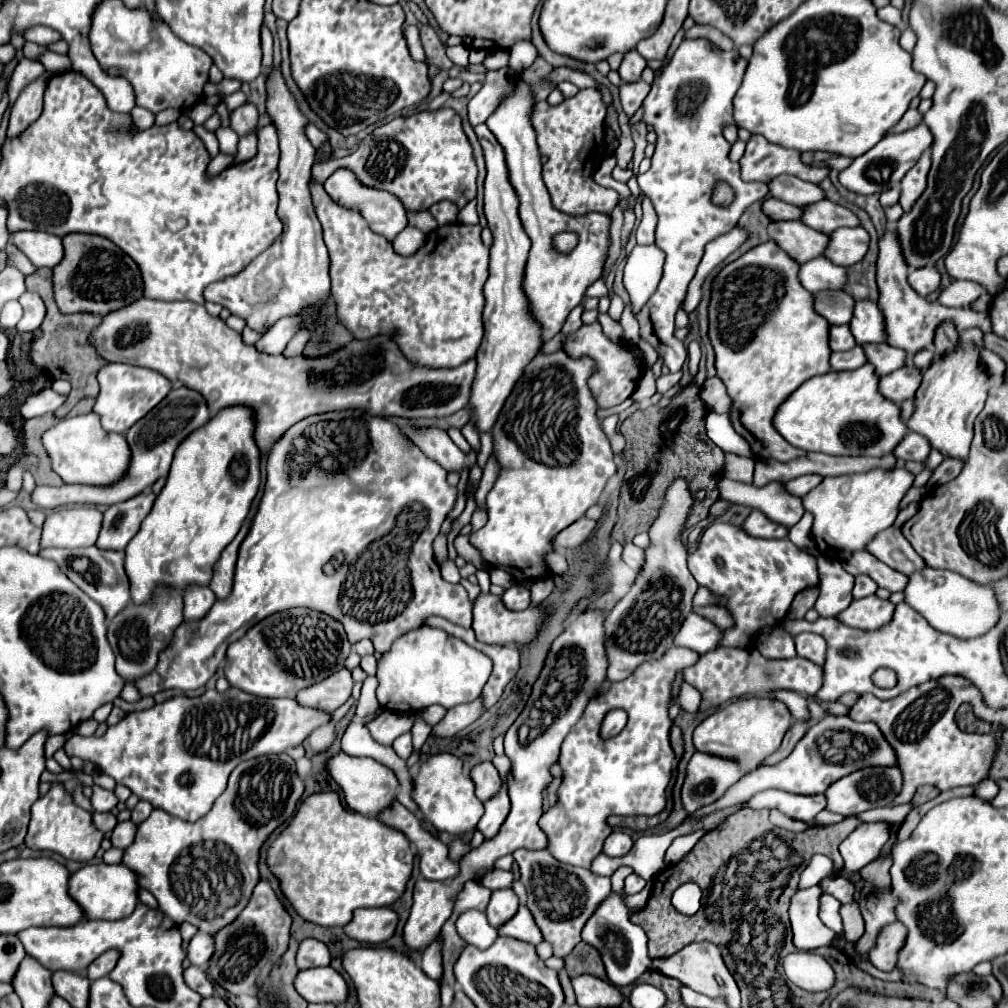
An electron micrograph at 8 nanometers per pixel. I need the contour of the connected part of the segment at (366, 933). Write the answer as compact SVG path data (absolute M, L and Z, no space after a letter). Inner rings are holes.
M388 907L378 909L360 909L352 915L352 923L346 923L342 929L350 939L362 943L384 943L394 935L398 915Z

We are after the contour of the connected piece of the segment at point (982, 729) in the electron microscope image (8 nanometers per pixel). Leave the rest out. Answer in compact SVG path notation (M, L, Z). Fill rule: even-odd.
M962 705L958 711L956 711L956 723L962 731L972 731L972 733L988 733L990 731L990 725L986 725L984 721L976 719L972 709L968 705Z

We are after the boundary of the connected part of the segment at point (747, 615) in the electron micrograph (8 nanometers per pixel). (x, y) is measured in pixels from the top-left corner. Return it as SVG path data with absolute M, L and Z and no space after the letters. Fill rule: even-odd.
M714 521L702 533L696 551L688 557L688 567L698 585L724 599L722 605L734 619L734 627L722 631L720 647L750 649L754 645L754 633L786 617L796 593L810 585L818 585L816 559L800 551L790 539L750 537L740 527L720 521ZM716 557L722 559L722 565L716 563Z

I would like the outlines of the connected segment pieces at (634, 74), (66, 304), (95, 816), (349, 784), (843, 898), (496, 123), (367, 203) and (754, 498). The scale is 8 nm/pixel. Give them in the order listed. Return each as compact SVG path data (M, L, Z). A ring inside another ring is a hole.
M632 49L632 51L628 51L624 55L618 73L620 73L620 77L622 77L624 83L632 83L632 81L640 81L640 75L642 75L644 67L646 67L644 57L636 49Z
M72 233L62 237L64 259L52 269L54 299L62 313L88 311L106 315L142 297L142 277L138 265L112 241L100 235Z
M92 813L92 823L96 829L100 829L102 833L108 833L114 829L114 825L118 823L116 817L112 813Z
M344 751L334 755L332 759L326 761L326 771L328 775L338 783L344 795L344 803L362 815L378 815L384 807L388 807L394 799L394 791L398 787L396 775L384 767L382 763L370 759L370 757L350 757Z
M842 877L836 879L822 879L822 883L818 883L820 889L828 895L834 895L840 903L852 903L852 895L854 895L854 885Z
M518 77L514 89L508 95L504 95L500 105L488 117L486 125L496 135L498 143L504 147L508 179L520 201L518 215L526 235L532 241L532 249L524 269L524 295L528 295L530 299L528 303L532 307L532 315L536 315L536 323L542 323L542 343L546 343L556 333L560 333L568 313L576 305L580 305L586 289L602 275L602 267L610 245L610 217L602 213L574 217L558 211L552 205L546 185L542 181L540 149L536 143L536 131L532 127L534 105L536 101L532 87L524 83L522 77ZM564 231L572 231L578 235L578 245L570 253L558 253L554 249L554 235Z
M338 169L338 171L334 171L334 173L328 177L328 181L324 183L324 189L326 189L326 193L328 193L336 203L342 203L342 205L346 205L346 207L356 207L356 209L364 215L364 219L368 221L370 229L372 229L374 233L384 235L384 237L390 239L390 241L406 227L406 209L402 207L400 199L396 199L392 193L364 187L350 169Z
M720 475L716 479L716 485L720 491L720 497L734 501L738 505L760 509L774 523L780 523L788 529L794 527L802 519L802 513L804 513L802 499L788 495L780 483L770 483L770 485L758 489L754 485L724 479Z

